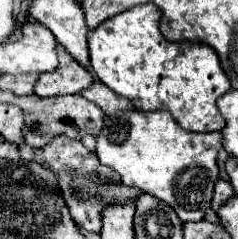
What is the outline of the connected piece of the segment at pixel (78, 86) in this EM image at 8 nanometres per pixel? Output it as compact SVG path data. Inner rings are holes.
M56 45L58 51L58 59L60 65L52 71L52 73L42 73L34 93L40 97L52 97L52 95L70 95L70 93L80 93L82 89L90 87L90 83L94 81L92 73L82 67L74 57L70 57L70 53Z

